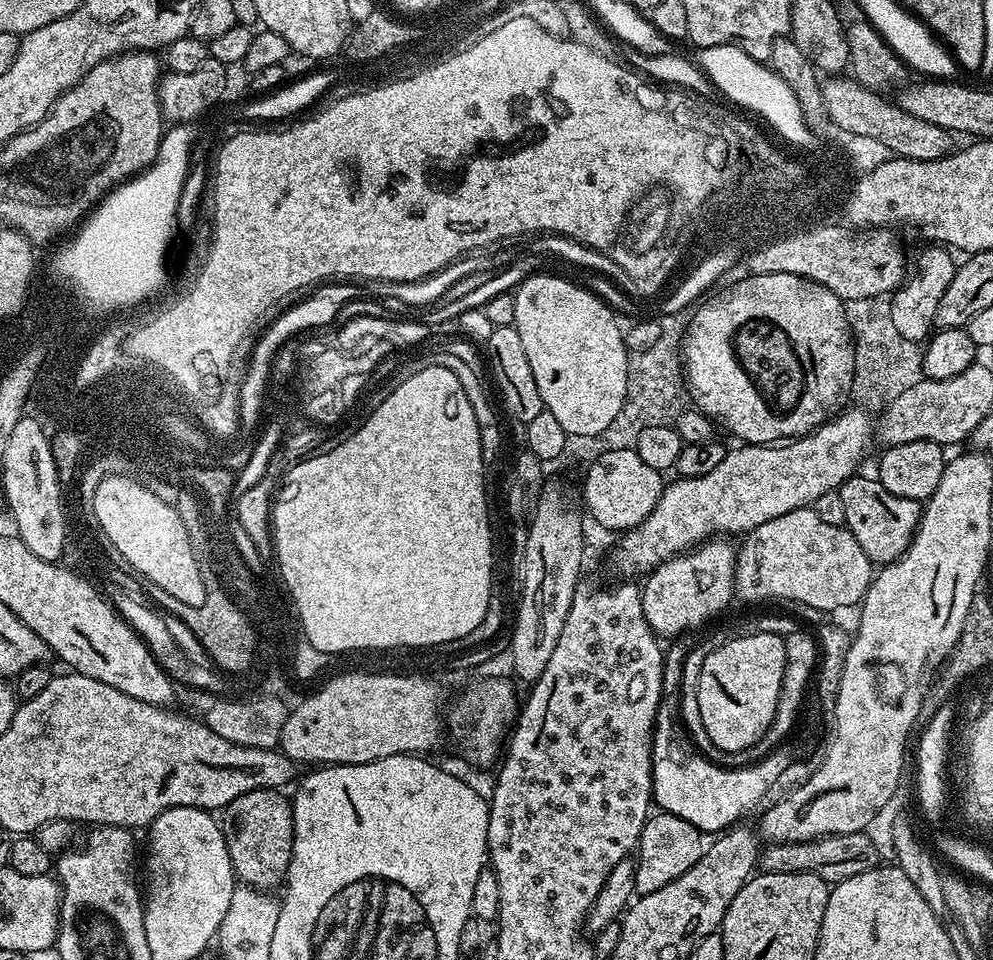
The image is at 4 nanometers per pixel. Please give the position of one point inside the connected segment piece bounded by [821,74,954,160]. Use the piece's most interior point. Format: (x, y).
(855, 109)

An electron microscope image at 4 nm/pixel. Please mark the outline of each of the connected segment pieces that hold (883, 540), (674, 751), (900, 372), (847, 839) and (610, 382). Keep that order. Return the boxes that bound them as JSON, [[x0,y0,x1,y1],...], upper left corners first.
[[838,474,921,565],[652,720,794,834],[845,299,925,410],[758,832,878,884],[513,274,630,435]]

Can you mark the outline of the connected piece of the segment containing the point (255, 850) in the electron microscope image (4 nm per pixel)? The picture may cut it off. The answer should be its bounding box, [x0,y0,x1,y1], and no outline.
[222,788,294,890]

